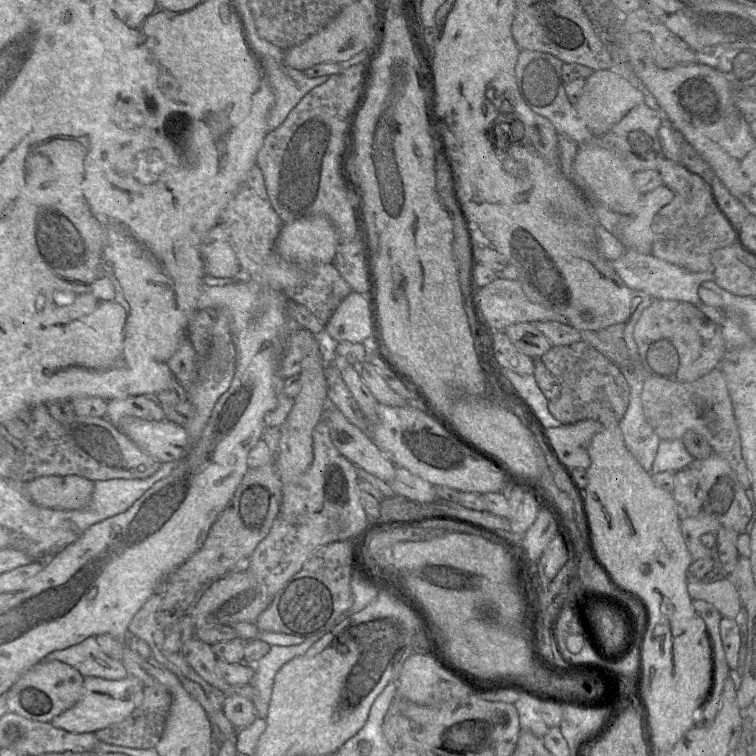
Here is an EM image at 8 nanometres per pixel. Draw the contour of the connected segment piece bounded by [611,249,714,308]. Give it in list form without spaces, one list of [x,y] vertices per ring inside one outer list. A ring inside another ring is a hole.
[[[626,249],[620,258],[611,263],[616,273],[630,289],[643,291],[654,299],[688,302],[697,308],[702,303],[698,296],[699,287],[704,281],[714,280],[712,272],[690,272],[652,254],[640,254],[631,249]]]

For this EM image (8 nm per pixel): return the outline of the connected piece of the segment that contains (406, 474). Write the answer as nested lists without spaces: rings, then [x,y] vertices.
[[[396,466],[395,475],[389,482],[395,495],[411,501],[430,503],[436,499],[436,487],[405,468]]]

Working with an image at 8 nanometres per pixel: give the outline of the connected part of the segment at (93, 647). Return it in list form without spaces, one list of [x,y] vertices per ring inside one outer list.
[[[88,637],[79,644],[55,651],[45,659],[68,664],[78,670],[84,678],[91,676],[120,680],[129,675],[120,660],[110,658],[101,650],[95,637]]]

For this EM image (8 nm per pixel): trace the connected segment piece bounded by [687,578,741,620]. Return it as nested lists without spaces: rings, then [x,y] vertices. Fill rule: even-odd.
[[[726,578],[713,583],[689,581],[687,591],[692,600],[703,600],[712,604],[722,617],[736,619],[741,609],[737,588]]]

